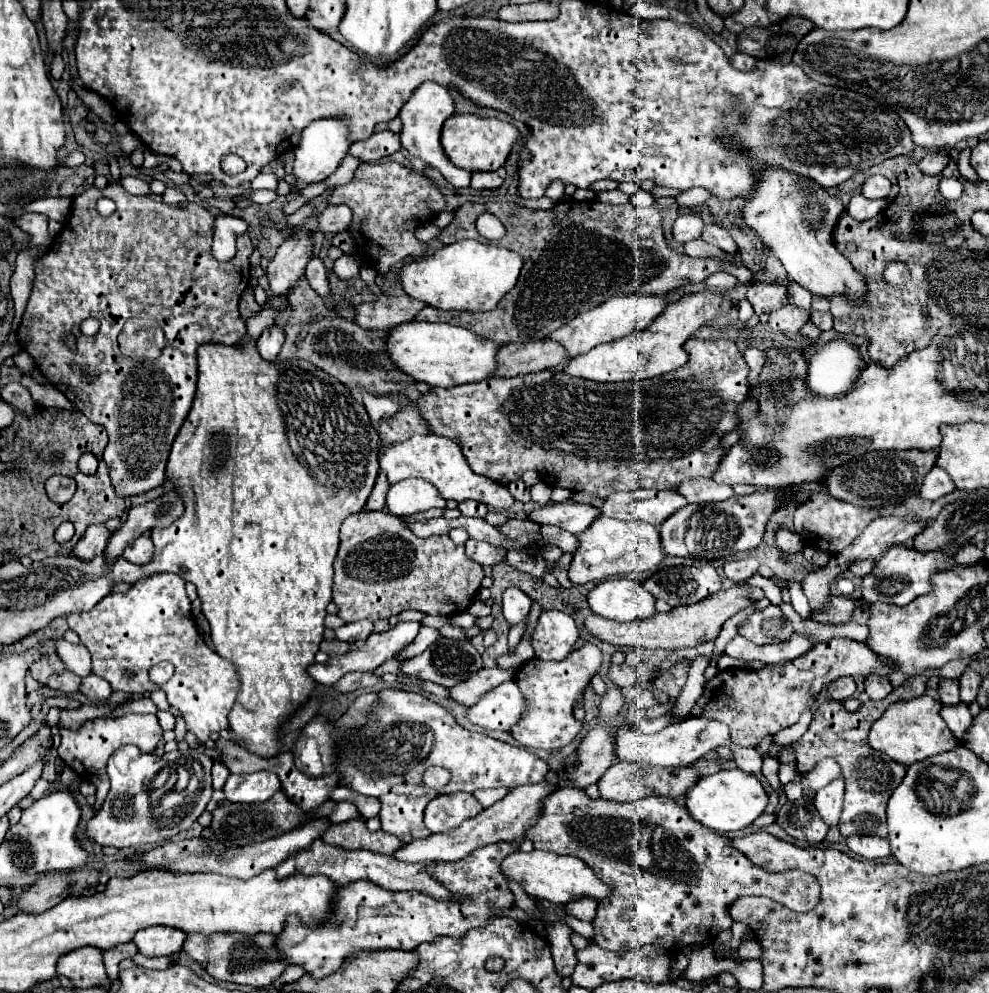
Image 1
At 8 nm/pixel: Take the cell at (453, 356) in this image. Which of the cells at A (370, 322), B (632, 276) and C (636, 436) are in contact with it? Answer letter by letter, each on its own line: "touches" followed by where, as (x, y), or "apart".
A: touches (401, 324)
B: touches (463, 327)
C: touches (464, 383)

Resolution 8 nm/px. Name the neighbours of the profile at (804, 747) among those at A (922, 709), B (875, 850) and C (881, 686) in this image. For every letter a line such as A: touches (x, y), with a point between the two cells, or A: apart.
A: touches (873, 723)
B: touches (865, 834)
C: touches (883, 698)

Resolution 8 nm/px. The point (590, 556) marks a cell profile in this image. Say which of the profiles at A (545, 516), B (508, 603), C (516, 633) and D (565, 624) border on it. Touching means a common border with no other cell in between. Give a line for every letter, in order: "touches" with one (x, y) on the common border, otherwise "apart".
A: touches (590, 525)
B: apart
C: apart
D: apart

